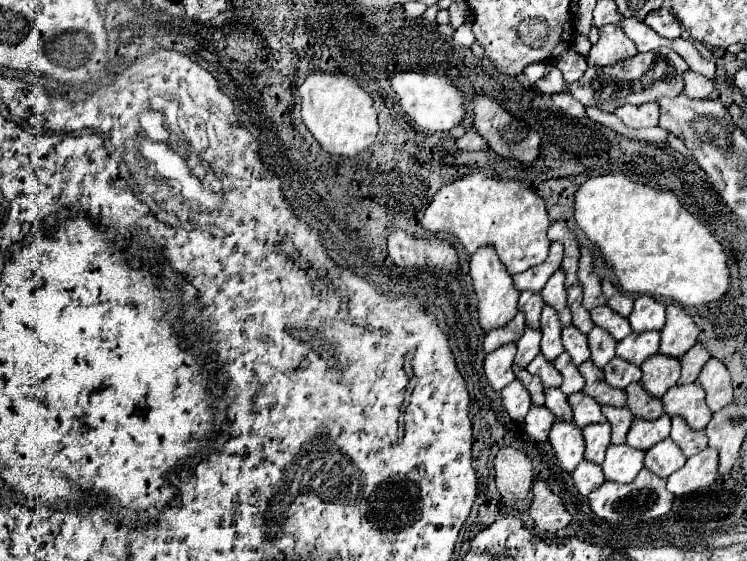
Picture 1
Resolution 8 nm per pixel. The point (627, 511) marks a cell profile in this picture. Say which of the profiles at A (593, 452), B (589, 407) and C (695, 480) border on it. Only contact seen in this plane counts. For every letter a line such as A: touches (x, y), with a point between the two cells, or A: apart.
A: apart
B: apart
C: touches (667, 489)

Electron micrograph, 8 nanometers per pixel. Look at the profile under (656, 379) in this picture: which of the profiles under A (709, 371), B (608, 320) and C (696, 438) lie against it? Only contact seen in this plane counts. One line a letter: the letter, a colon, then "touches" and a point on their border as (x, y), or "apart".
A: apart
B: apart
C: apart

